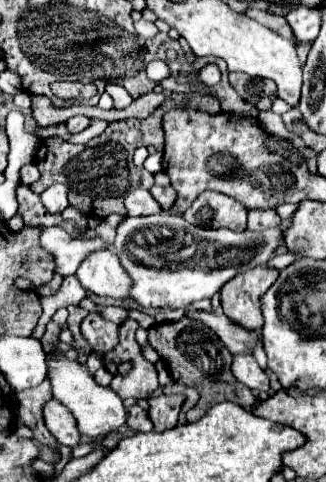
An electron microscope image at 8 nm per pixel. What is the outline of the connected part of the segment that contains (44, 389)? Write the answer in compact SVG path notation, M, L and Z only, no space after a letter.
M48 379L42 381L38 387L34 389L26 389L20 391L16 395L18 399L18 417L20 421L32 429L34 439L38 443L44 443L46 447L50 447L54 453L60 453L60 445L58 441L50 435L50 431L44 427L44 419L42 419L42 407L46 401L52 399L52 391L50 391L50 383Z

